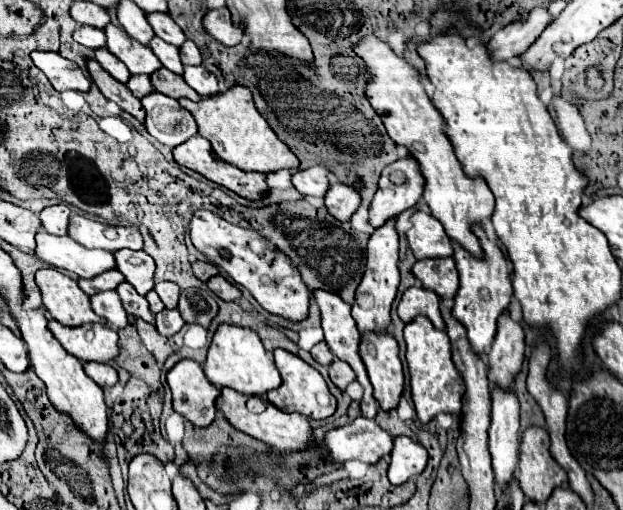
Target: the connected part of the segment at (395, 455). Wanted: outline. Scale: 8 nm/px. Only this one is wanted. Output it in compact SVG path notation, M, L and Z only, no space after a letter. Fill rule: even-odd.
M396 437L394 449L390 453L390 467L388 467L388 479L394 485L402 485L408 479L420 475L426 467L428 453L426 449L410 439L410 437Z

